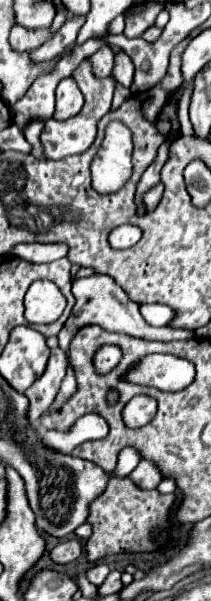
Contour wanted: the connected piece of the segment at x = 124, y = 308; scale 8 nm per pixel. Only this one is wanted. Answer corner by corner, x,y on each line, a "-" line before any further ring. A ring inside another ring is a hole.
94,274
90,278
80,278
80,286
78,286
78,294
74,294
76,304
70,312
70,318
66,320
64,328
58,334
60,340
60,348
68,350
72,336
88,324
98,324
108,332
120,332
120,334
128,334
134,338
142,338
142,340
169,342
172,340
189,340
195,337
195,333
189,329
174,329
170,327
154,327
146,324
146,320
142,318
138,304
134,300
130,300
130,296
106,274

